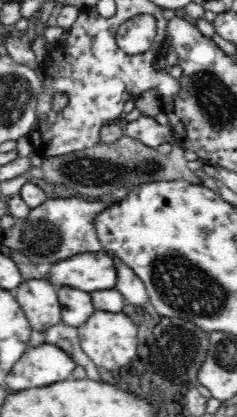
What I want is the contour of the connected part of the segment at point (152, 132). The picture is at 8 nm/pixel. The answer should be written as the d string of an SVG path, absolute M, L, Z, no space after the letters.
M145 114L133 122L126 122L124 132L126 136L138 140L149 148L156 148L163 142L175 144L169 126L161 126L153 117L148 117Z

